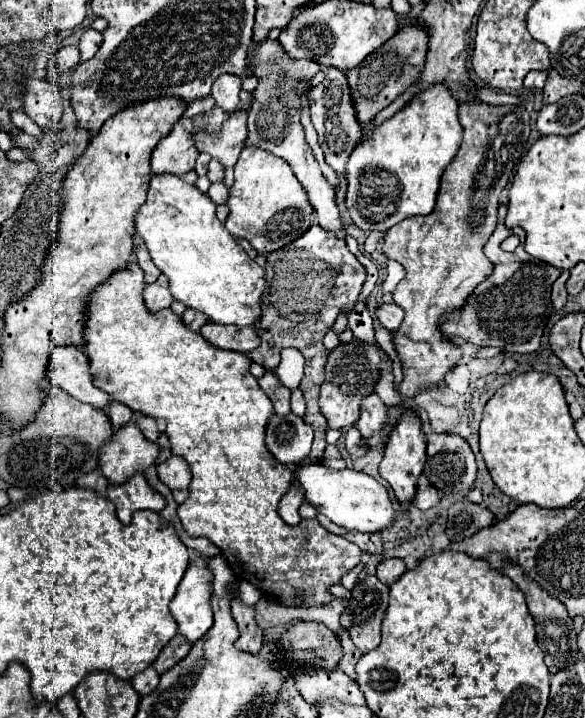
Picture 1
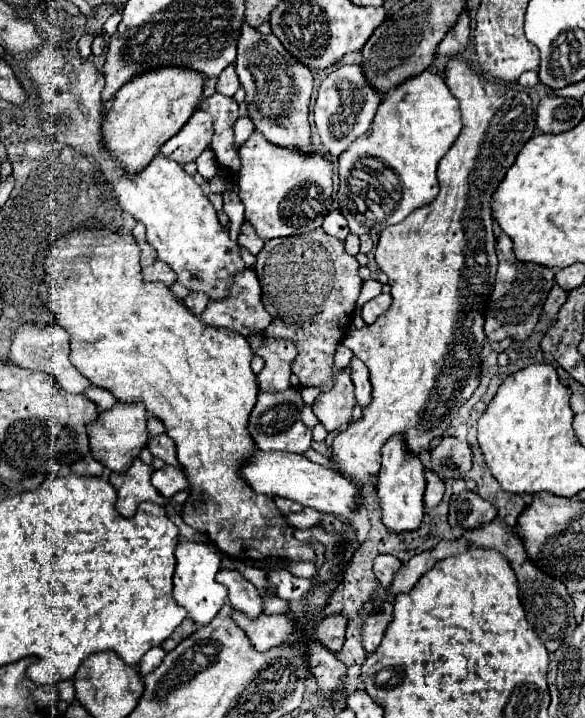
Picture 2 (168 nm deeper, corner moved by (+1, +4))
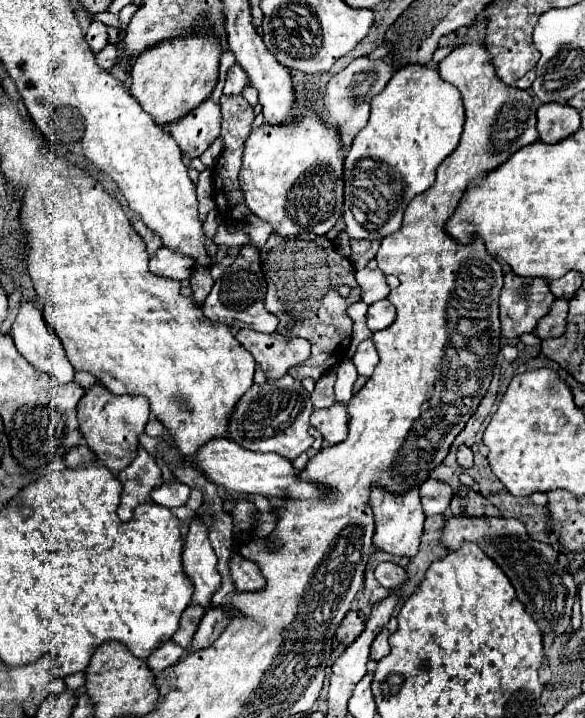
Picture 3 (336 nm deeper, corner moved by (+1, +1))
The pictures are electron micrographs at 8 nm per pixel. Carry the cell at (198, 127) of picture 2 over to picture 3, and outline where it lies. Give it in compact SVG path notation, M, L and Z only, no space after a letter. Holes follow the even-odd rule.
M206 99L196 111L190 111L184 119L178 119L168 127L170 135L176 139L180 151L186 157L200 157L210 143L220 135L220 107L218 103Z

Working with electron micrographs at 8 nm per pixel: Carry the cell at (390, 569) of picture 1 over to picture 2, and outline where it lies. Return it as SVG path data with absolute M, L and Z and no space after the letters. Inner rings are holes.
M378 556L378 558L374 560L374 574L376 574L378 582L380 582L384 588L388 588L388 586L392 584L392 580L394 580L396 570L398 570L400 566L402 566L402 562L400 562L398 558L394 558L394 556Z

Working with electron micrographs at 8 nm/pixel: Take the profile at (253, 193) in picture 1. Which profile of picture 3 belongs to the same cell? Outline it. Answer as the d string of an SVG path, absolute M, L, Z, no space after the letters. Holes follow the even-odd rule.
M308 111L296 123L288 123L288 127L268 127L252 131L244 143L242 169L240 169L240 187L246 197L248 209L270 223L274 233L280 237L296 237L300 233L316 233L324 235L330 227L334 227L342 217L344 205L344 183L342 183L342 165L344 165L344 149L340 139L336 139L336 129L322 123L314 111Z

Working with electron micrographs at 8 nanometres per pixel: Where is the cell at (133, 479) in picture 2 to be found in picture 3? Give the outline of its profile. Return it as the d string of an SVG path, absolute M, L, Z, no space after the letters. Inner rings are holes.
M138 447L136 459L124 471L118 473L118 481L122 483L118 517L122 521L130 521L138 505L152 503L150 491L160 487L162 475L154 457L148 455L144 447Z

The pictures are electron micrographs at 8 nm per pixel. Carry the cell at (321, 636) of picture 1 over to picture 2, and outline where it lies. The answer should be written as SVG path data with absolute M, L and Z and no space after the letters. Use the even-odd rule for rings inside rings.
M330 614L320 620L320 624L314 630L314 636L320 644L330 648L332 652L338 652L346 640L346 616L342 614Z

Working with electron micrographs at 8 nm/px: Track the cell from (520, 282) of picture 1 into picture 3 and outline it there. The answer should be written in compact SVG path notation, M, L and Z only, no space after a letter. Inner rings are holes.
M508 271L504 275L504 287L500 291L502 335L506 339L514 339L514 337L518 337L522 333L532 333L538 319L548 313L552 301L554 301L554 295L552 295L546 279L542 279L542 277L520 277L520 275Z

